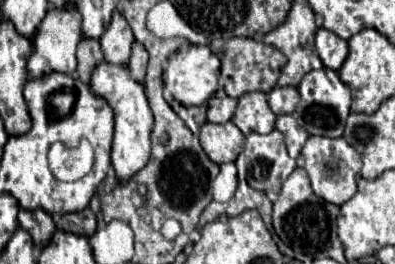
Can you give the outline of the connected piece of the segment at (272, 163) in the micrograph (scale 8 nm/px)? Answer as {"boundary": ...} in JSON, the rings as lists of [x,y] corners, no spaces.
{"boundary":[[[279,130],[269,134],[251,132],[245,138],[241,156],[247,162],[245,180],[253,190],[279,192],[285,178],[297,168],[297,162],[287,154],[285,138]]]}

